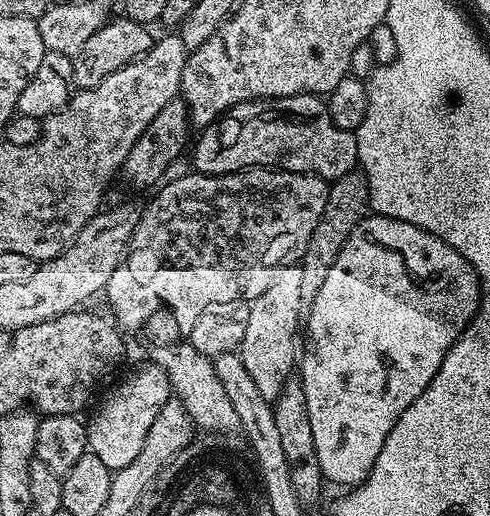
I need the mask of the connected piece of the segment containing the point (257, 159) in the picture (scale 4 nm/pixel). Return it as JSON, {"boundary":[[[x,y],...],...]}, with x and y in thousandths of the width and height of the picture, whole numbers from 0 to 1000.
{"boundary":[[[610,182],[608,186],[584,186],[582,190],[557,190],[541,196],[535,190],[520,190],[514,198],[496,198],[486,202],[478,209],[463,213],[457,223],[429,238],[427,244],[414,246],[406,254],[408,269],[398,275],[390,285],[392,291],[392,314],[396,320],[398,335],[402,337],[476,337],[488,329],[510,329],[516,326],[561,326],[565,329],[590,329],[602,337],[647,337],[649,343],[663,349],[684,349],[706,341],[716,329],[729,328],[731,316],[727,304],[731,302],[731,287],[727,285],[727,262],[716,252],[700,252],[690,248],[669,223],[669,207],[659,188],[641,182]]]}

